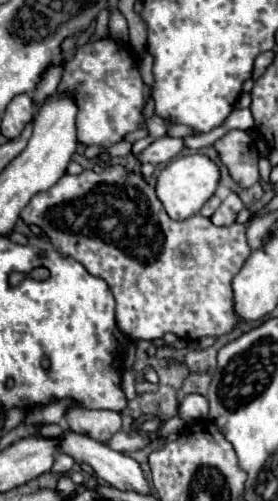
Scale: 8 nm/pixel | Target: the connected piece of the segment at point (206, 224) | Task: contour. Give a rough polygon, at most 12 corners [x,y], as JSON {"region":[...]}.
{"region":[[123,166],[23,208],[129,340],[221,336],[247,224],[171,220]]}

